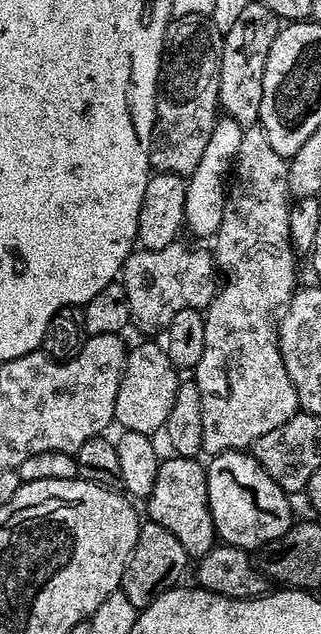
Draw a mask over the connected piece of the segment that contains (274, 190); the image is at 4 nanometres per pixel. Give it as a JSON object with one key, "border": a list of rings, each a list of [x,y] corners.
{"border":[[[259,124],[243,128],[236,177],[237,173],[238,182],[235,185],[233,182],[226,198],[224,219],[212,239],[213,261],[222,282],[204,309],[204,355],[200,355],[200,363],[192,370],[192,380],[200,391],[204,426],[202,453],[206,455],[233,449],[249,450],[260,435],[276,431],[300,412],[296,387],[289,378],[278,346],[276,317],[270,314],[277,314],[289,305],[296,292],[294,280],[298,277],[299,258],[288,231],[288,211],[292,204],[292,194],[286,184],[288,161],[272,151],[272,143],[268,143]]]}

